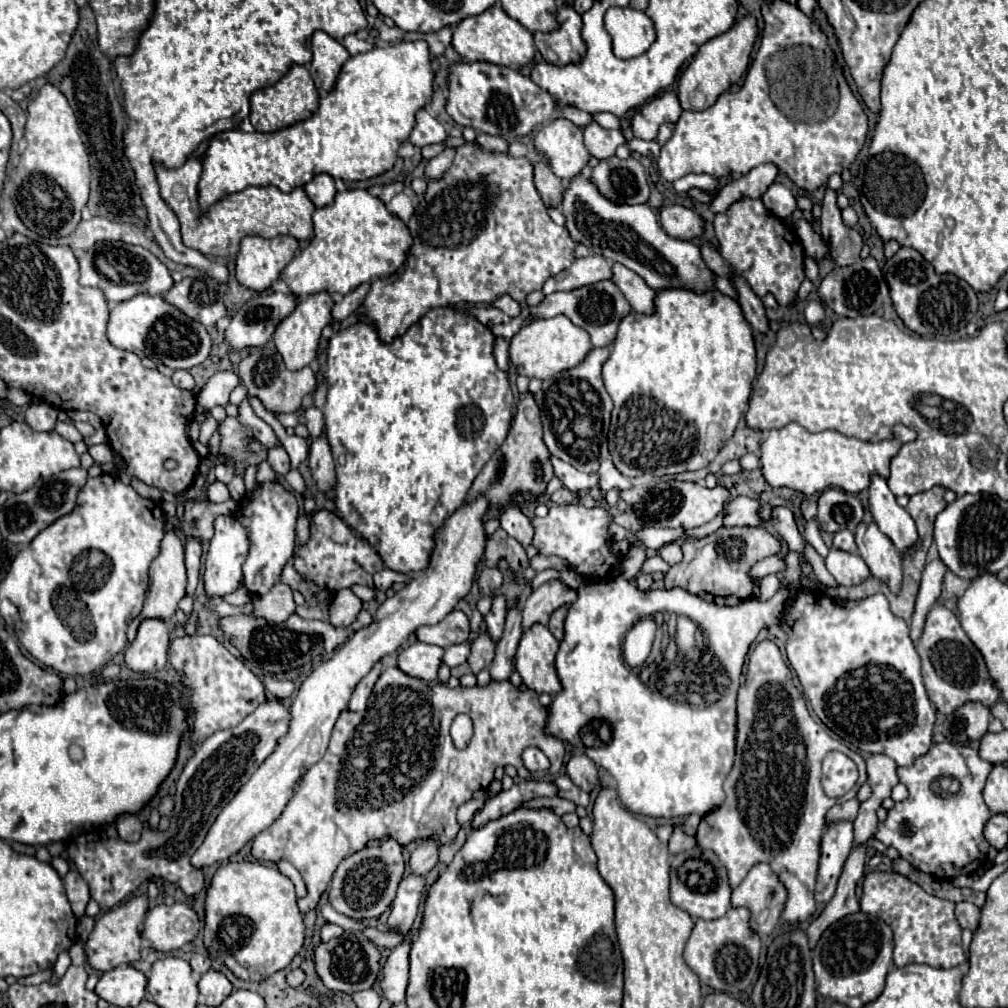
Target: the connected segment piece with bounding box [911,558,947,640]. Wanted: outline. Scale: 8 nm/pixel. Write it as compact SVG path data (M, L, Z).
M939 558L931 560L925 570L923 570L923 578L921 578L921 588L917 594L917 602L915 602L915 612L913 612L913 622L911 622L911 638L917 640L923 632L923 624L925 624L925 616L929 612L929 608L937 602L939 594L941 594L941 582L943 582L943 574L947 572L947 568L941 564Z

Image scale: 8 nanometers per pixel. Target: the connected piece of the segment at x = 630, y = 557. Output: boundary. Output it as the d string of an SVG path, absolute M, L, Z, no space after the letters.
M635 546L630 549L630 552L623 559L625 561L620 562L620 575L627 580L635 578L647 559L646 551L642 546Z

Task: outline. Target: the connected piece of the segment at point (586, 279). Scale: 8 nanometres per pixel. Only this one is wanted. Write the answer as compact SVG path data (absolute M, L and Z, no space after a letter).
M587 256L587 258L577 258L571 268L551 276L543 284L543 294L553 294L553 292L569 292L577 290L581 286L591 286L601 280L611 278L611 264L603 256Z

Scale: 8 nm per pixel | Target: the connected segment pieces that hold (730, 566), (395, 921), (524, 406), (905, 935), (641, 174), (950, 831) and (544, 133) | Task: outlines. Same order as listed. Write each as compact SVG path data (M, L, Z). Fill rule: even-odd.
M725 528L701 538L683 542L683 560L669 568L665 574L665 588L683 588L699 598L709 598L715 604L735 606L739 602L759 598L759 584L749 576L749 570L759 560L779 554L779 540L765 528Z
M407 874L397 888L397 894L391 902L389 908L389 918L387 918L387 926L389 930L397 930L401 934L405 934L417 916L417 908L421 902L421 892L425 886L425 878L423 876L413 876Z
M529 394L525 400L521 400L517 404L517 412L515 412L515 420L513 426L507 434L507 440L503 442L503 446L491 456L491 460L483 466L483 470L479 472L479 476L475 478L469 494L467 494L467 502L475 500L475 496L485 494L487 500L495 506L505 506L511 498L511 494L519 492L519 490L527 490L531 494L541 494L545 492L547 482L553 478L553 468L549 464L549 450L543 444L543 432L541 432L541 418L539 418L539 408L533 400L533 394Z
M869 872L863 878L861 912L881 918L893 928L895 950L893 962L897 968L907 964L927 964L933 968L953 968L965 962L961 944L961 928L953 916L955 904L927 894L919 884L897 872Z
M617 156L601 160L593 168L591 180L603 196L619 204L641 204L649 198L645 170L631 156L627 160L621 160Z
M937 742L915 764L897 768L899 780L907 786L909 798L897 802L883 822L879 822L875 838L885 846L899 850L913 868L937 880L953 880L969 866L977 868L987 860L989 842L983 836L983 824L991 816L981 790L993 764L979 758L973 746Z
M555 118L545 124L533 142L535 148L549 158L553 172L565 182L577 176L589 160L581 128L567 118Z

